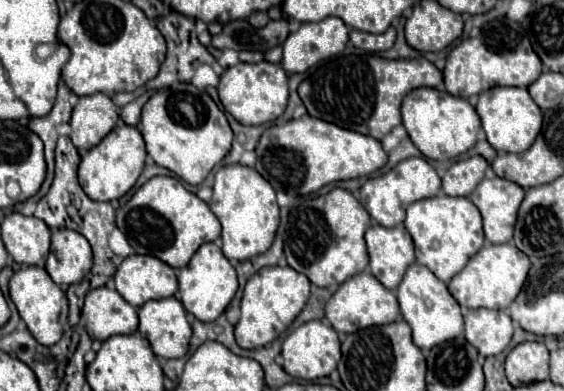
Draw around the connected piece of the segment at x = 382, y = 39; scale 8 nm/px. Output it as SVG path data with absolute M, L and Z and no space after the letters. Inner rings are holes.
M388 28L382 34L370 34L370 32L358 32L358 30L350 30L350 42L366 52L382 52L394 46L396 40L396 30Z

